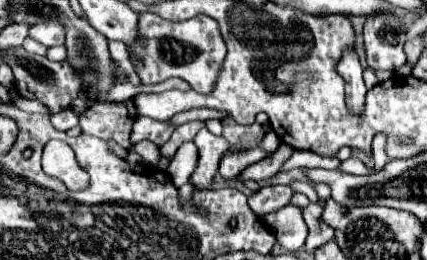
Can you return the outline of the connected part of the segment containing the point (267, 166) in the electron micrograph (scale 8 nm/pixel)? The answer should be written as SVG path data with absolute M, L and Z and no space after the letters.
M281 143L279 149L271 157L243 169L243 173L239 173L239 177L237 177L237 181L241 181L241 183L245 183L245 181L263 181L263 179L273 177L279 171L279 167L291 157L291 153L293 153L291 147Z

